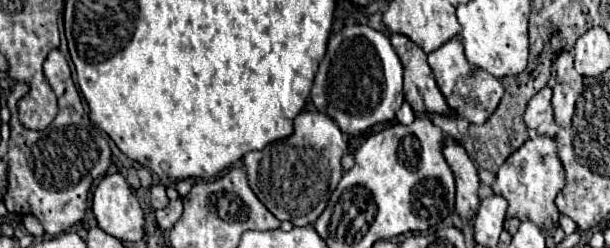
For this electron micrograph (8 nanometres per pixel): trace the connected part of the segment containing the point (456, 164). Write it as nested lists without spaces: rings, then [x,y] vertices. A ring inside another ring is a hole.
[[[447,137],[443,145],[443,157],[449,163],[457,185],[457,213],[463,219],[471,219],[479,207],[479,173],[461,143]]]

